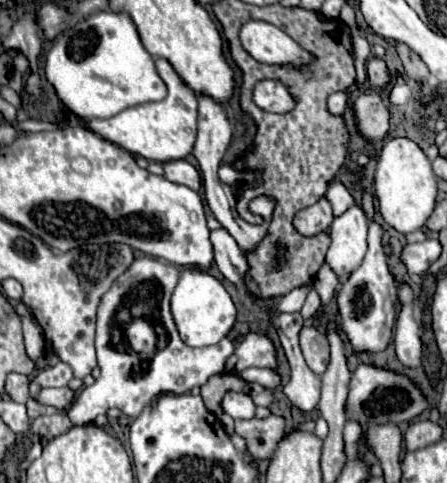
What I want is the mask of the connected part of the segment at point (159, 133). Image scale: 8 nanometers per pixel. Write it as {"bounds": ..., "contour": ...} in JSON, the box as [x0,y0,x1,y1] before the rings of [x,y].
{"bounds":[89,58,197,162],"contour":[[[159,58],[157,72],[163,78],[163,82],[169,88],[169,94],[161,102],[149,102],[141,106],[127,108],[113,116],[111,120],[91,120],[89,128],[103,136],[105,140],[111,140],[113,144],[119,144],[131,154],[139,154],[147,160],[155,162],[169,162],[169,160],[181,160],[187,158],[193,150],[195,136],[197,136],[197,96],[187,84],[181,80],[181,76],[173,70],[173,66]]]}

